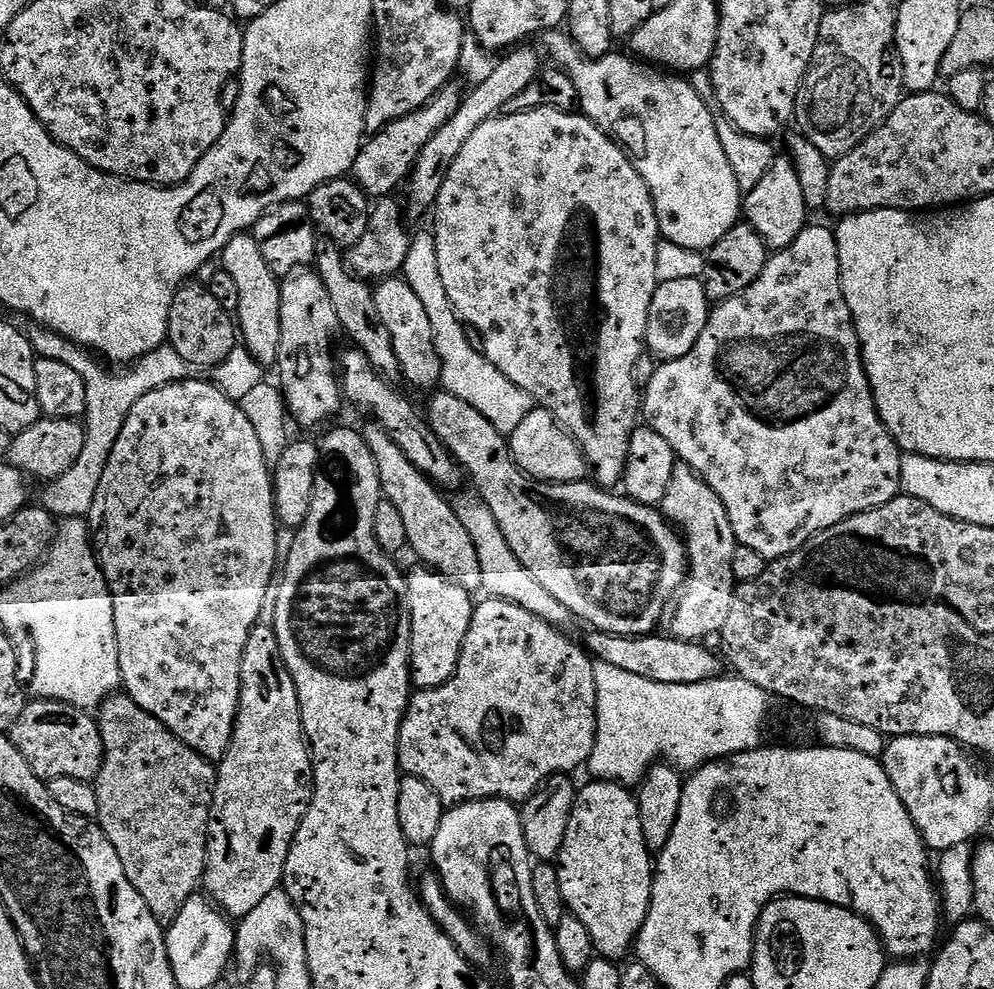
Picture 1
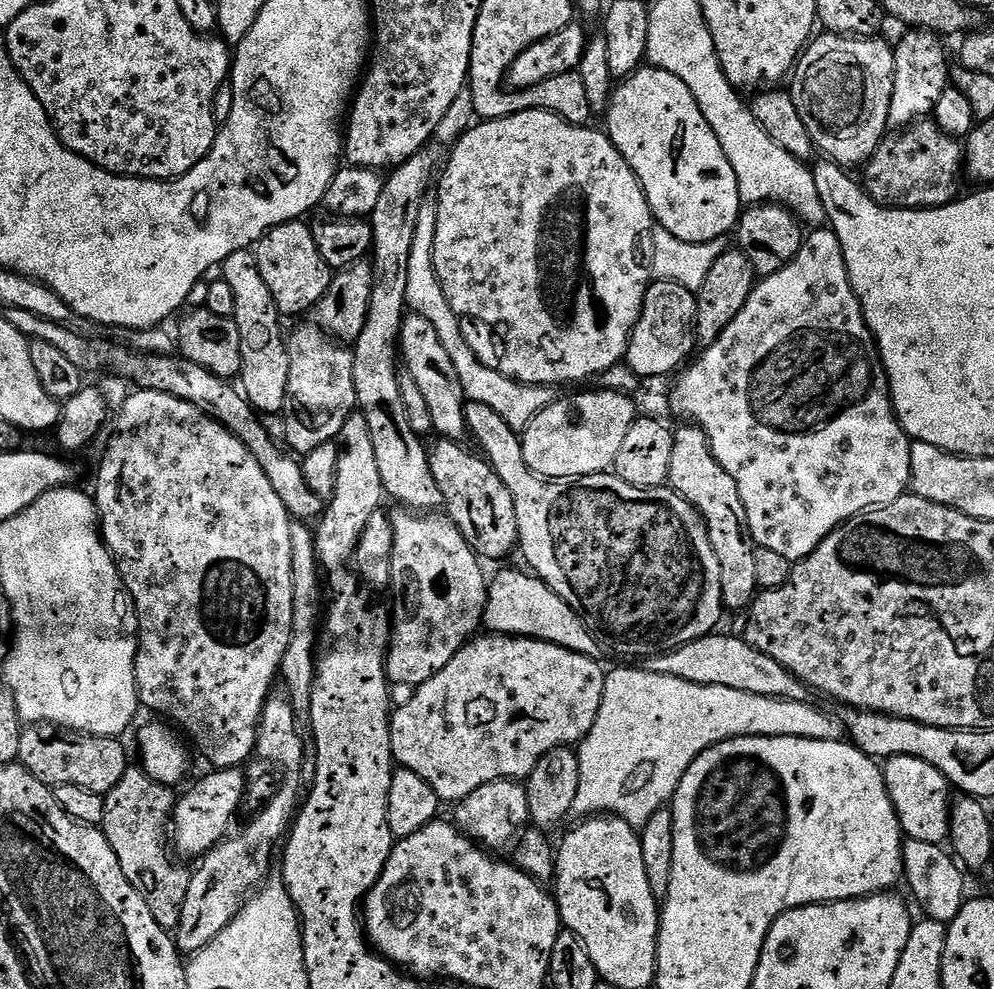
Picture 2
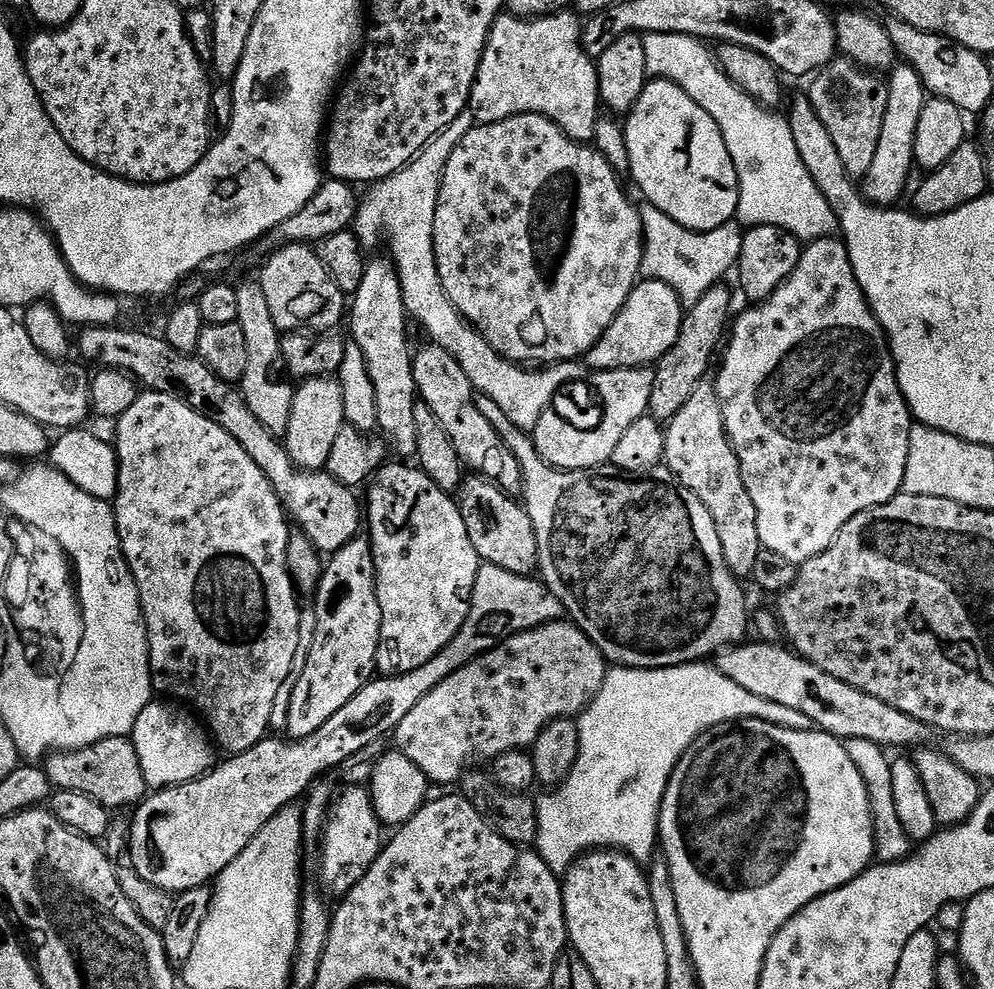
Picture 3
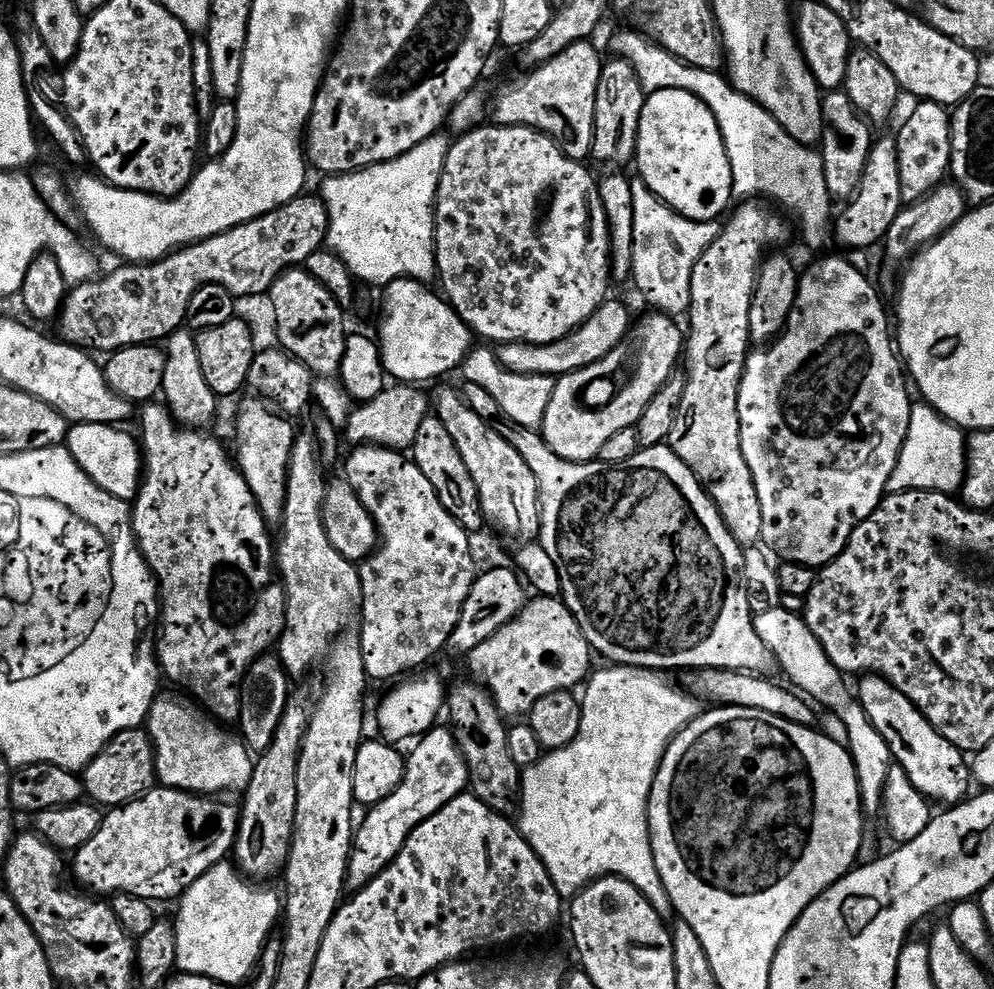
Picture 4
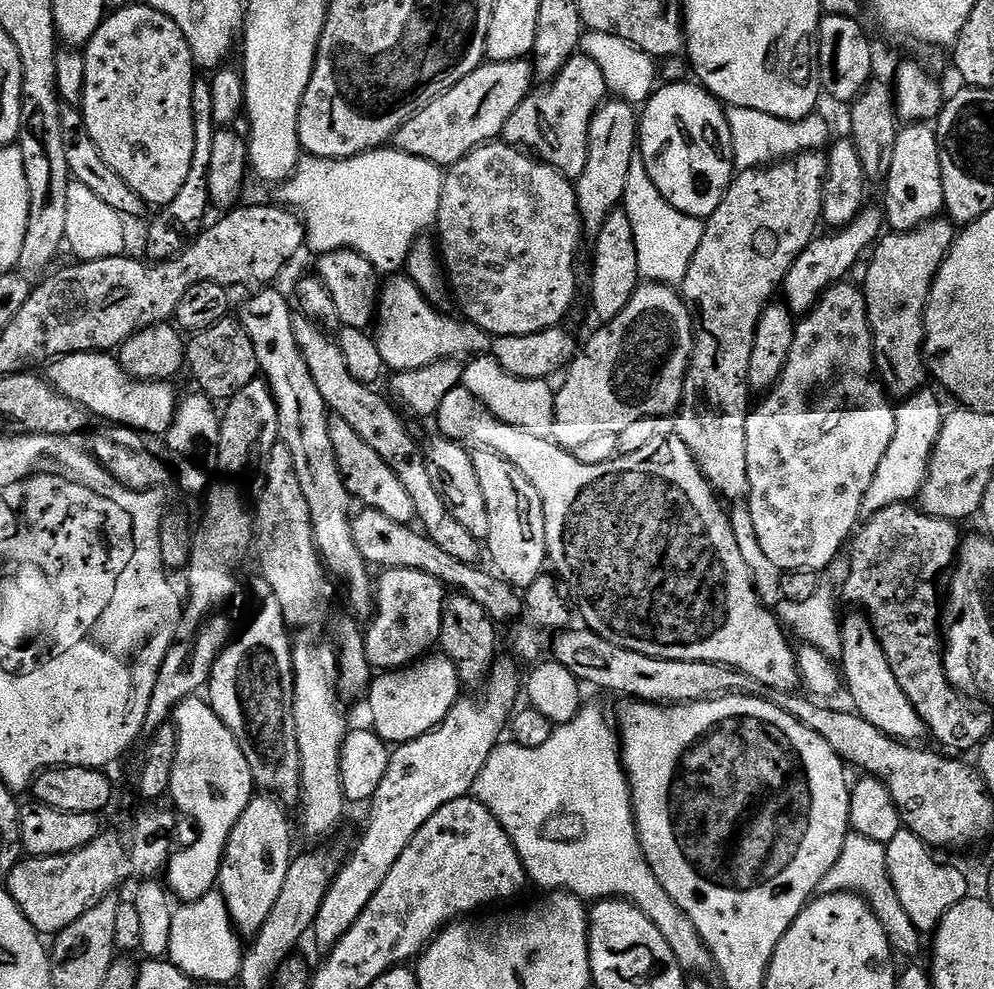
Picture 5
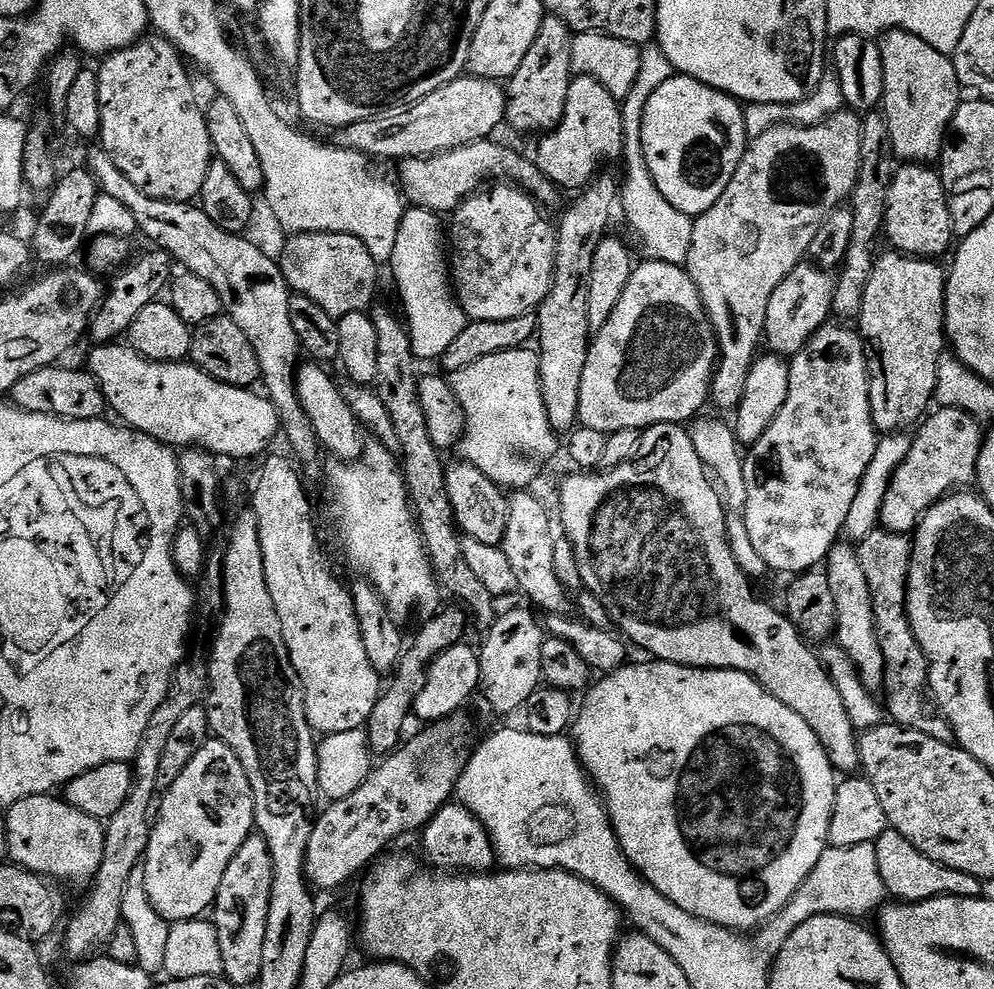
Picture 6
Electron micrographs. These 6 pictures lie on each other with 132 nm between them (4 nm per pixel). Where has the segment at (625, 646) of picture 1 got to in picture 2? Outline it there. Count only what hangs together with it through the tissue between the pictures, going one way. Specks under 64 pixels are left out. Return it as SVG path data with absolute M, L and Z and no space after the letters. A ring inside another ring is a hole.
M508 568L496 577L491 577L488 601L484 607L483 627L492 634L541 640L557 644L566 650L574 650L583 656L599 657L599 652L602 652L601 641L596 633L584 625L584 619L539 576L524 572L515 572ZM720 635L703 636L681 648L649 656L646 667L654 674L666 674L702 686L730 686L730 690L746 690L746 694L777 696L783 700L809 699L808 685L802 683L790 670L786 670L786 666L774 662L774 658L762 654L762 650L750 646L739 635Z

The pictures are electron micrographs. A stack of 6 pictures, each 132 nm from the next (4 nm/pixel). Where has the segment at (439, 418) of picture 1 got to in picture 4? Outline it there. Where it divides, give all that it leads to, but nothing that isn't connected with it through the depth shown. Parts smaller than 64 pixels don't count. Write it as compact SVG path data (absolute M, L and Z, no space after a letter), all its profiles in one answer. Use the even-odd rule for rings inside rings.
M508 426L503 429L504 437L510 442L510 446L514 446L514 450L518 450L518 454L522 454L522 458L526 462L526 466L530 466L530 470L534 474L537 484L540 485L540 535L538 543L544 548L546 554L550 556L554 566L557 567L557 572L561 580L561 592L564 604L572 611L574 618L578 622L578 626L582 630L582 634L586 638L586 642L591 646L593 653L605 656L605 661L611 662L616 666L627 666L629 668L646 668L649 670L665 670L664 668L688 668L687 670L699 670L701 668L729 668L735 672L751 672L753 674L768 674L771 673L771 668L774 668L773 654L767 648L766 643L758 636L758 631L755 629L753 614L747 608L747 590L742 583L741 568L742 568L742 546L730 534L730 530L724 525L724 519L720 517L720 512L716 509L716 504L709 498L704 490L704 485L698 482L698 478L686 466L686 462L682 462L682 458L678 458L678 454L674 454L674 450L667 443L656 444L653 448L641 448L640 451L626 462L621 464L601 464L599 462L585 462L576 464L573 460L563 460L558 454L554 454L549 450L548 444L545 442L543 435L539 431L530 428L517 428Z

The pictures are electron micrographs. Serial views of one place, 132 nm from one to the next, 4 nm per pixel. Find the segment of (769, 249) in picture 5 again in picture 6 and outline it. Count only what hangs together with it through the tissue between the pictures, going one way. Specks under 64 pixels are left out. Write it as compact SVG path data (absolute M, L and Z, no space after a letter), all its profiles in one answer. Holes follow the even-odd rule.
M841 110L817 124L779 124L766 130L766 134L755 137L745 148L734 178L730 178L726 190L722 190L722 198L693 219L686 271L716 332L718 359L710 393L713 405L716 403L728 410L739 406L746 374L750 374L752 361L758 355L756 347L764 340L770 294L774 294L778 282L808 256L808 247L814 242L814 234L818 234L818 226L822 226L825 218L841 207L856 189L862 154L860 121L855 111Z

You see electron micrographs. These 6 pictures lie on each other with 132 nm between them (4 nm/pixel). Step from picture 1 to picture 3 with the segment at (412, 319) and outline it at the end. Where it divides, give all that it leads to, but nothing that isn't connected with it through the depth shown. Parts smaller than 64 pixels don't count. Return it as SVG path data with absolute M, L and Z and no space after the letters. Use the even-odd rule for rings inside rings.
M426 344L426 347L413 355L412 373L417 395L436 416L465 467L485 479L499 482L508 494L519 495L523 491L520 464L510 448L501 441L494 426L478 410L475 389L457 360L444 348Z

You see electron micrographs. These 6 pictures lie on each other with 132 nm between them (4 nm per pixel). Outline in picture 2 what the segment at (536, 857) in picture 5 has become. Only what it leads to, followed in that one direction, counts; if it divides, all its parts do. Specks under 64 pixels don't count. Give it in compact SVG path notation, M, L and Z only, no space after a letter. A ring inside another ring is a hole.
M644 666L616 668L613 672L609 671L604 677L604 693L602 694L602 706L598 710L598 718L594 718L594 726L590 730L590 734L586 734L586 738L581 740L578 745L580 781L578 782L578 794L574 797L572 816L576 818L591 818L597 814L621 816L632 828L642 829L646 826L646 822L650 822L650 818L658 809L665 807L671 801L672 795L678 790L678 782L682 782L682 774L686 774L686 770L690 770L690 766L694 762L694 758L698 758L698 754L702 754L718 742L739 736L789 736L790 738L810 738L811 740L844 740L846 729L844 721L839 715L831 716L830 713L815 708L808 700L783 700L777 696L746 694L746 690L730 690L730 686L702 686L694 682L686 682L682 678L654 674Z

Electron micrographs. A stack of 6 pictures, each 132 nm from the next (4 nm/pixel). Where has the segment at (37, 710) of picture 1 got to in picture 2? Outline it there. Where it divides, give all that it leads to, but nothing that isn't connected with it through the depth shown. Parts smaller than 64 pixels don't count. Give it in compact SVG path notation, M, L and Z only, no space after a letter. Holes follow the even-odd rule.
M29 724L20 733L20 759L38 782L55 790L58 786L82 786L82 790L107 794L118 786L130 766L128 752L119 739L110 736L70 734L57 724Z

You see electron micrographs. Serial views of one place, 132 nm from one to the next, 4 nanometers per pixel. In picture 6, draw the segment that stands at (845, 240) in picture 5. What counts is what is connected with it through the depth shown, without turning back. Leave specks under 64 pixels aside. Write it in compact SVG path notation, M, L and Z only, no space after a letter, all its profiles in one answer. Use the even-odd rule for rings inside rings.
M802 262L782 282L778 282L778 290L770 294L770 306L766 306L766 326L764 340L775 355L791 358L801 352L810 342L810 338L823 324L829 323L833 315L834 290L836 276L815 263Z

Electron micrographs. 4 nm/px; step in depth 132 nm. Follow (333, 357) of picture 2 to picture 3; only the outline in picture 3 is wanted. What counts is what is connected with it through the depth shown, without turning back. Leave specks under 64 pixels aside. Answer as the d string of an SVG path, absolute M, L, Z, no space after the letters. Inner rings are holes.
M314 376L301 384L304 385L299 385L294 394L294 406L288 432L282 438L282 448L290 454L297 468L324 470L328 466L330 450L334 450L334 438L338 438L338 430L346 426L340 381L326 376Z

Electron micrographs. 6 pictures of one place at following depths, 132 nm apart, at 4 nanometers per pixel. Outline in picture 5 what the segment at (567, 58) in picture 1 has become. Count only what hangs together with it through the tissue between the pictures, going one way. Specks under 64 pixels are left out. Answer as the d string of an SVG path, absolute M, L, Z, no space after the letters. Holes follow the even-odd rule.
M696 82L664 84L657 87L642 108L638 154L644 159L646 170L658 186L658 190L682 214L690 214L699 220L707 220L722 202L728 185L734 179L734 161L732 158L732 135L728 125L725 105L717 100L707 88Z

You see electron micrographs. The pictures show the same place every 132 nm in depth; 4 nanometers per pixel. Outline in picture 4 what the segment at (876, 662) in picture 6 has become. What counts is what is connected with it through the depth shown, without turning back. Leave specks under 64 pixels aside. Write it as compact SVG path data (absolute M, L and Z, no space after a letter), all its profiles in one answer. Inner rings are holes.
M875 674L865 675L861 680L864 681L860 684L860 690L858 688L859 702L874 729L885 739L886 746L891 752L891 759L906 772L910 782L929 801L937 800L938 803L944 804L940 806L955 806L961 803L969 795L968 787L973 787L974 784L972 769L965 753L950 742L946 742L946 738L942 738L938 730L934 730L934 726L930 726L926 717L912 705L910 698L906 698L906 694L898 691L890 681L883 680L881 676Z

